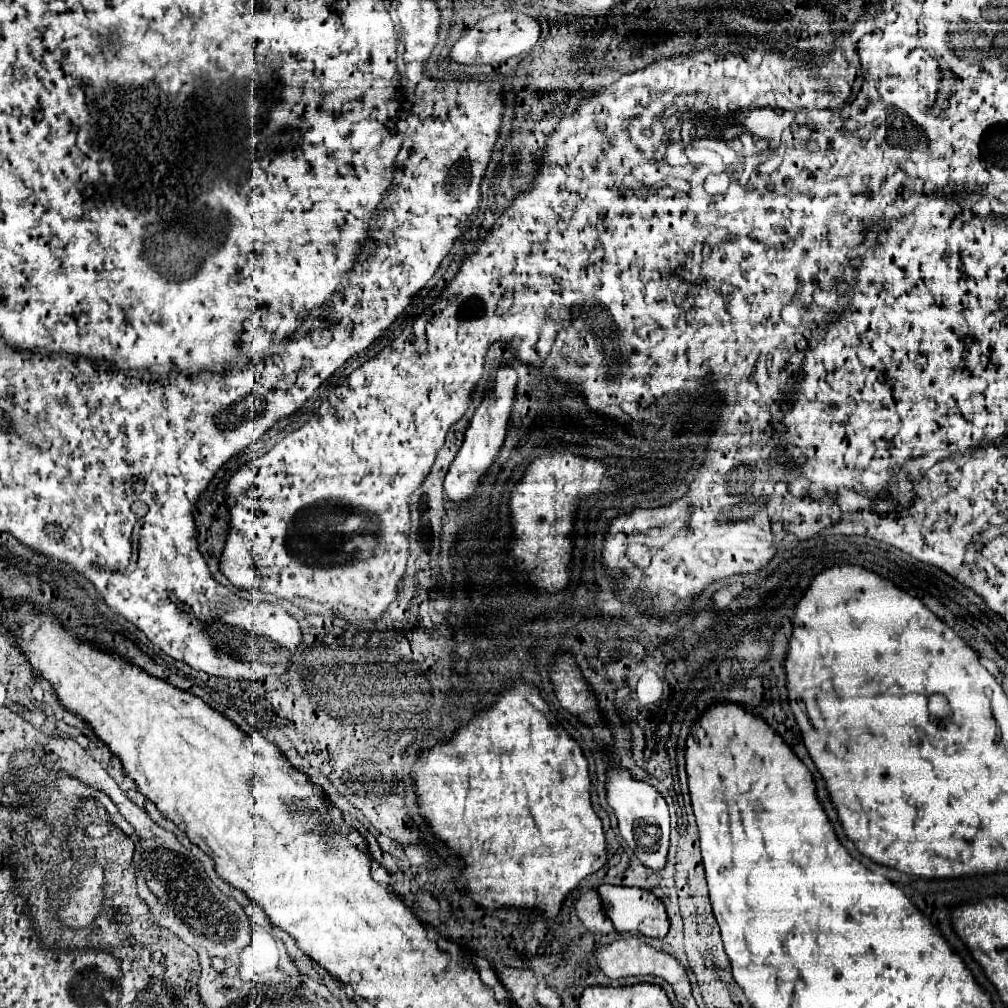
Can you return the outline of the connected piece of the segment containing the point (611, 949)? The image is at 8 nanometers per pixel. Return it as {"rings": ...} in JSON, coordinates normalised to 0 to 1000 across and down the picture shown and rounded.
{"rings":[[[623,930],[623,932],[615,932],[615,934],[607,934],[607,936],[601,936],[601,938],[595,938],[593,941],[589,941],[589,949],[591,949],[591,955],[593,959],[597,961],[599,967],[607,969],[607,971],[613,971],[613,969],[631,969],[631,967],[649,967],[649,969],[657,969],[659,973],[663,973],[671,985],[671,989],[679,989],[679,991],[685,991],[681,989],[681,981],[685,981],[685,975],[683,975],[683,965],[681,961],[673,955],[673,951],[669,951],[667,947],[663,945],[657,945],[657,943],[651,943],[649,939],[637,936],[633,930]]]}

